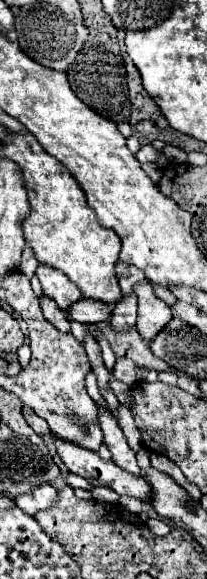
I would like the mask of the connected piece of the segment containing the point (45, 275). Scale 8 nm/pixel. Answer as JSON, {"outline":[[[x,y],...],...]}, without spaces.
{"outline":[[[39,265],[35,275],[41,281],[43,293],[49,299],[53,299],[59,305],[59,309],[65,311],[71,303],[81,299],[81,291],[61,271],[57,271],[53,267],[47,267],[47,265]]]}

